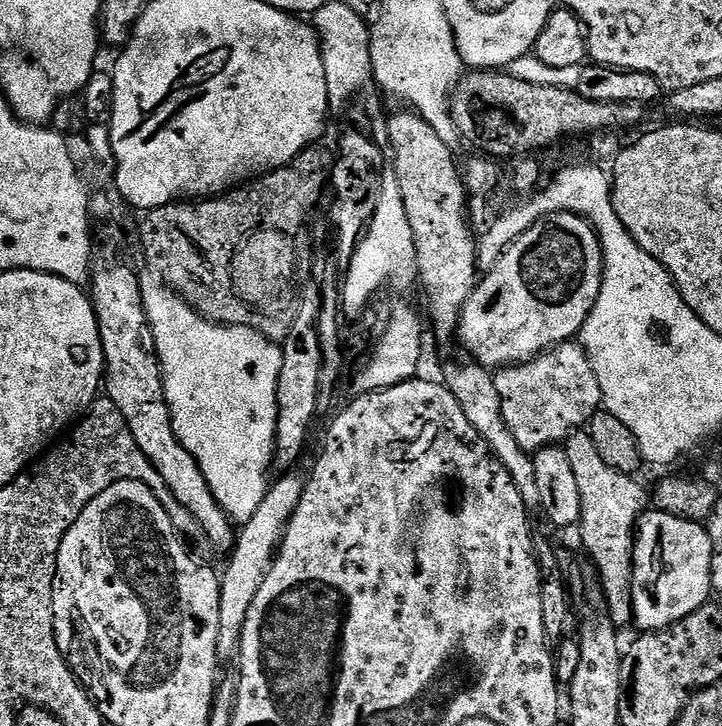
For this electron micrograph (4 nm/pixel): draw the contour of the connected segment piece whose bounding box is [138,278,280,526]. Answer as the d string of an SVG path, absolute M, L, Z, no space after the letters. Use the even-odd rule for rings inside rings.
M151 279L139 281L140 303L144 305L148 324L152 327L156 343L154 351L160 359L160 372L164 376L164 397L170 410L172 429L178 442L196 459L214 498L229 520L243 526L252 517L252 492L259 493L265 487L268 460L270 464L270 418L276 415L280 344L268 340L256 330L205 320L163 280Z

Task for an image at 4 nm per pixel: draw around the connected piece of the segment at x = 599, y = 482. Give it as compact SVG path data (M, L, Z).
M577 430L563 441L566 458L574 470L578 482L578 494L582 497L582 514L578 531L596 572L600 575L600 588L608 603L607 619L617 626L631 625L632 619L632 541L636 535L636 521L644 515L650 496L644 493L639 479L618 474L598 455L598 449L588 437L587 431Z

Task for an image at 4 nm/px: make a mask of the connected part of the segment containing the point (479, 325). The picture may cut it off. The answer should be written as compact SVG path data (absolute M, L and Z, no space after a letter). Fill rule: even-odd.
M551 212L531 224L509 248L504 249L499 262L483 273L466 306L460 311L458 340L464 343L465 350L472 355L469 357L482 368L499 370L533 360L541 352L555 348L557 344L575 341L584 329L590 306L600 293L600 279L604 276L602 250L596 252L596 260L580 260L580 272L588 272L588 276L584 276L584 284L580 284L580 276L576 276L576 268L568 268L568 264L564 264L564 284L568 284L568 296L572 296L572 300L568 300L568 312L564 312L564 316L536 316L536 292L540 292L540 288L536 288L532 280L540 276L540 264L512 264L512 260L556 260L556 256L560 256L560 248L592 248L592 244L599 243L591 224L573 212Z

